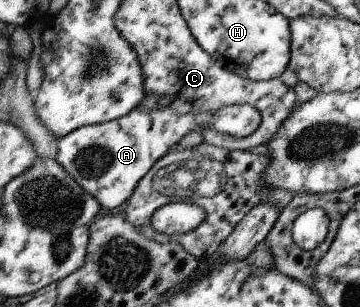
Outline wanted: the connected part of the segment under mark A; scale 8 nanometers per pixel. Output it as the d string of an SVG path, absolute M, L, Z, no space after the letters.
M169 103L150 113L140 112L136 108L125 117L86 125L61 137L55 158L82 188L97 199L104 212L110 213L133 196L136 185L154 163L190 130L202 134L206 127L214 127L227 135L247 137L258 130L261 121L261 111L250 105L228 105L216 113L198 111L193 106L191 111L183 115L174 111Z

